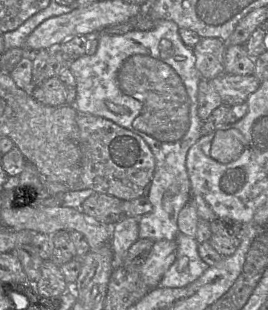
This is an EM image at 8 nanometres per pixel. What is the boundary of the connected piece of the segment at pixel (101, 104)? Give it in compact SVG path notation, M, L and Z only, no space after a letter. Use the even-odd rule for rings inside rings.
M170 20L155 21L152 30L133 29L125 34L99 34L99 46L95 54L84 55L70 63L76 85L77 96L73 107L79 112L106 118L117 125L140 135L149 145L155 157L155 170L148 187L147 198L153 206L151 212L138 220L139 238L176 240L179 234L178 215L191 199L191 184L186 167L188 150L202 136L203 121L198 115L198 87L204 79L195 66L195 54L186 46L179 34L179 26ZM167 39L173 44L173 52L166 57L160 51L159 43ZM109 103L128 108L128 114L121 115L109 109Z

